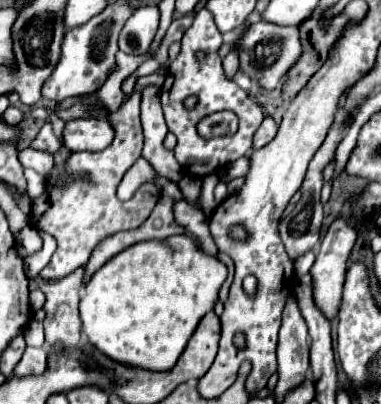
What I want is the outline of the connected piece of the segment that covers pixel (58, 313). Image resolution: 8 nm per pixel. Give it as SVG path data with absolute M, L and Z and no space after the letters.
M79 267L69 273L65 279L46 282L37 276L38 287L45 293L45 339L49 345L73 347L79 343L81 335L81 319L79 319L79 293L83 287L85 269Z

